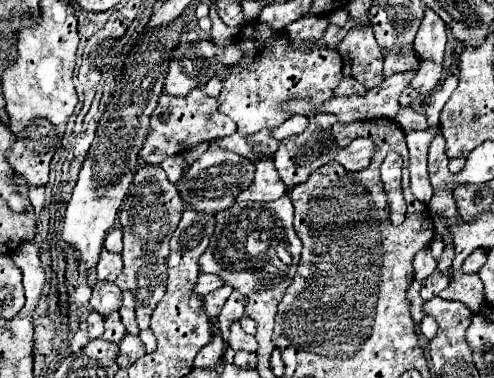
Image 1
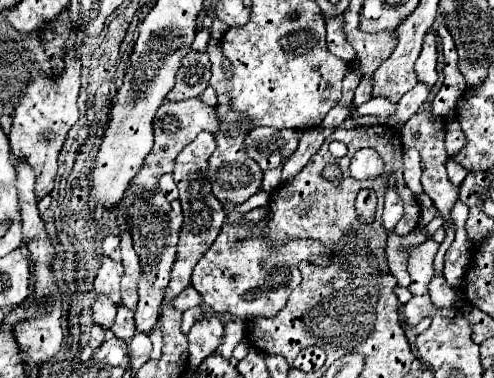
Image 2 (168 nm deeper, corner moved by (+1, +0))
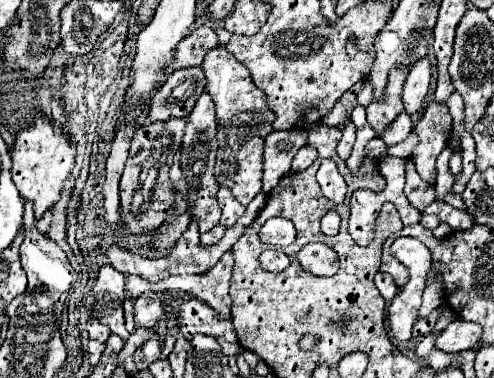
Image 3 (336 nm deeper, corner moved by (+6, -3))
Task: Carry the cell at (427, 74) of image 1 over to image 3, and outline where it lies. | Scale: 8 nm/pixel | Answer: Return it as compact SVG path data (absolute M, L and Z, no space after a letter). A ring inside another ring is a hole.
M401 111L401 113L395 117L395 121L383 129L381 139L385 141L385 145L399 143L399 141L403 141L403 139L411 133L411 127L413 127L411 117L409 117L405 111Z

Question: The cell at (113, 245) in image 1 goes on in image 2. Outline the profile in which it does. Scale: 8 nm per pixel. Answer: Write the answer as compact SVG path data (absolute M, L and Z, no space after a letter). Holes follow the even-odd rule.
M108 234L102 242L102 248L104 248L104 254L110 256L112 260L120 262L120 238L114 236L114 234Z

